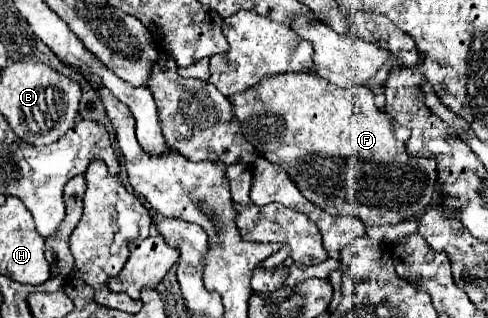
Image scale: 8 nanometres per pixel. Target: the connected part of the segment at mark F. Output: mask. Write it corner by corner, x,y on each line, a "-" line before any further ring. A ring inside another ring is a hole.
282,73
282,75
270,77
270,79
262,79
256,89
236,95
232,99
232,109
242,125
242,133
260,151
260,155
268,157
268,161
272,161
272,163
280,163
280,165
286,163
288,175
292,177
292,181
296,181
296,185
300,185
300,193
332,215
354,215
354,217
360,217
366,225
396,225
396,223
420,217
420,213
424,213
424,209
432,201
432,193
434,193
434,185
436,185
436,163
432,159
408,157
406,147
400,145
394,135
392,119
384,113
384,107
376,103
376,97
368,87
354,85
350,89
342,89
342,87
332,85
330,81
324,81
320,75
314,75
314,73

